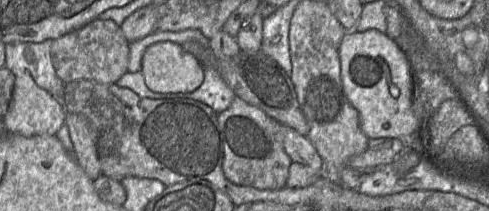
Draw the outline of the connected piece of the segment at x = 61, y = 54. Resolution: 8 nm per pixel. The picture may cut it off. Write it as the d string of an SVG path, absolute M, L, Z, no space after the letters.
M95 19L85 26L54 40L51 59L58 77L65 83L75 80L93 80L115 83L128 72L130 46L121 27L113 20Z

